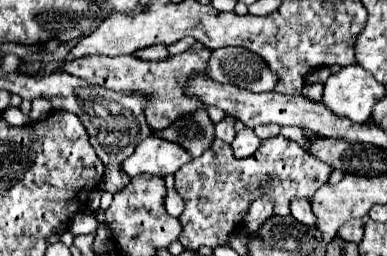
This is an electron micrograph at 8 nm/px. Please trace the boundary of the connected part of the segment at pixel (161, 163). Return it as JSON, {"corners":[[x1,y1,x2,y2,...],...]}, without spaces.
{"corners":[[149,135,145,141,141,141,135,147,135,153,127,157,127,161,123,161,121,169,129,177,143,175,143,173,165,177,169,173,179,171,179,167,189,161,191,157,177,143,163,141,163,139]]}

